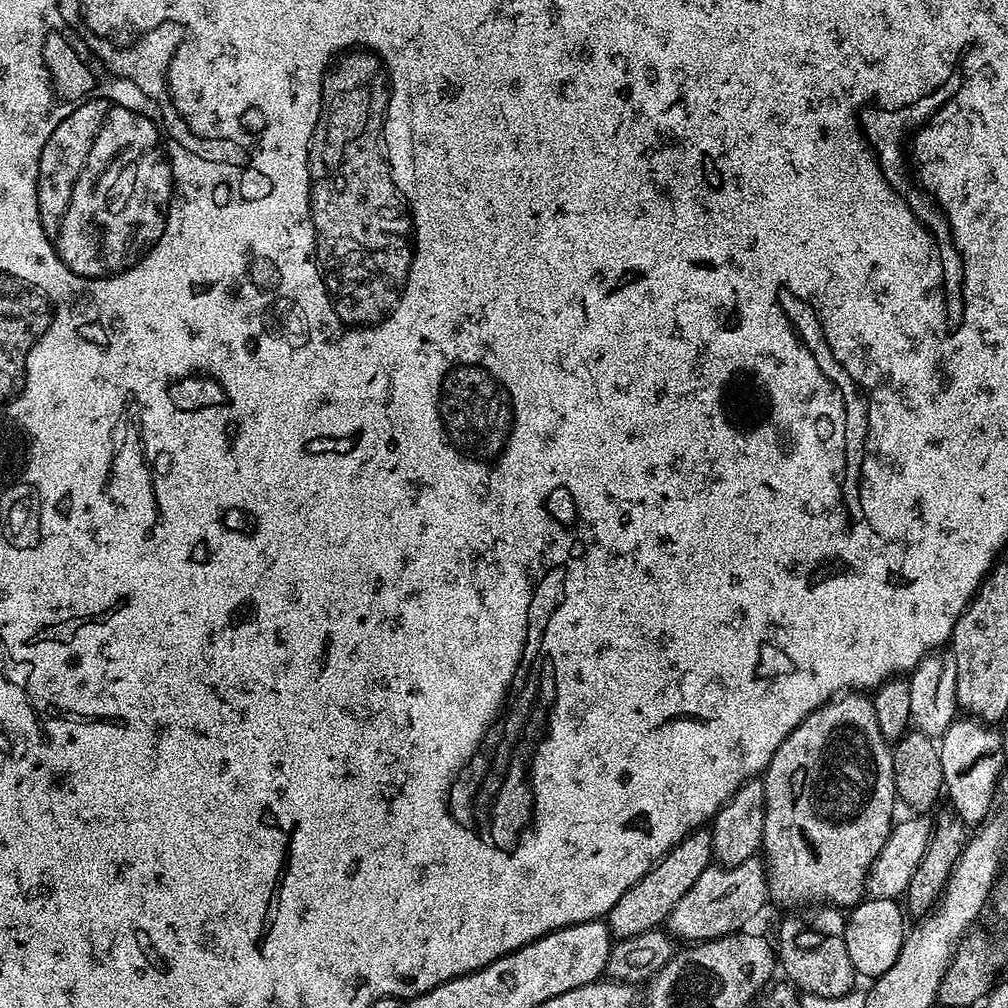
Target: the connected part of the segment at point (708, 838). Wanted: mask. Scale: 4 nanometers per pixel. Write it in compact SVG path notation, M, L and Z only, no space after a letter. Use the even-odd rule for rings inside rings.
M697 830L676 847L671 848L666 855L654 865L646 875L638 878L618 902L609 910L606 923L616 940L625 940L634 934L646 934L646 930L660 928L667 921L674 906L682 899L682 894L698 882L702 870L706 870L712 863L712 834L708 830Z

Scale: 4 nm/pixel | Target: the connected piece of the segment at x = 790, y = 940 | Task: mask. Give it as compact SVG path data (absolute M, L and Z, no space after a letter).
M808 906L793 911L780 924L778 964L801 993L822 998L838 998L853 991L858 977L850 962L844 937L845 913L835 906Z

